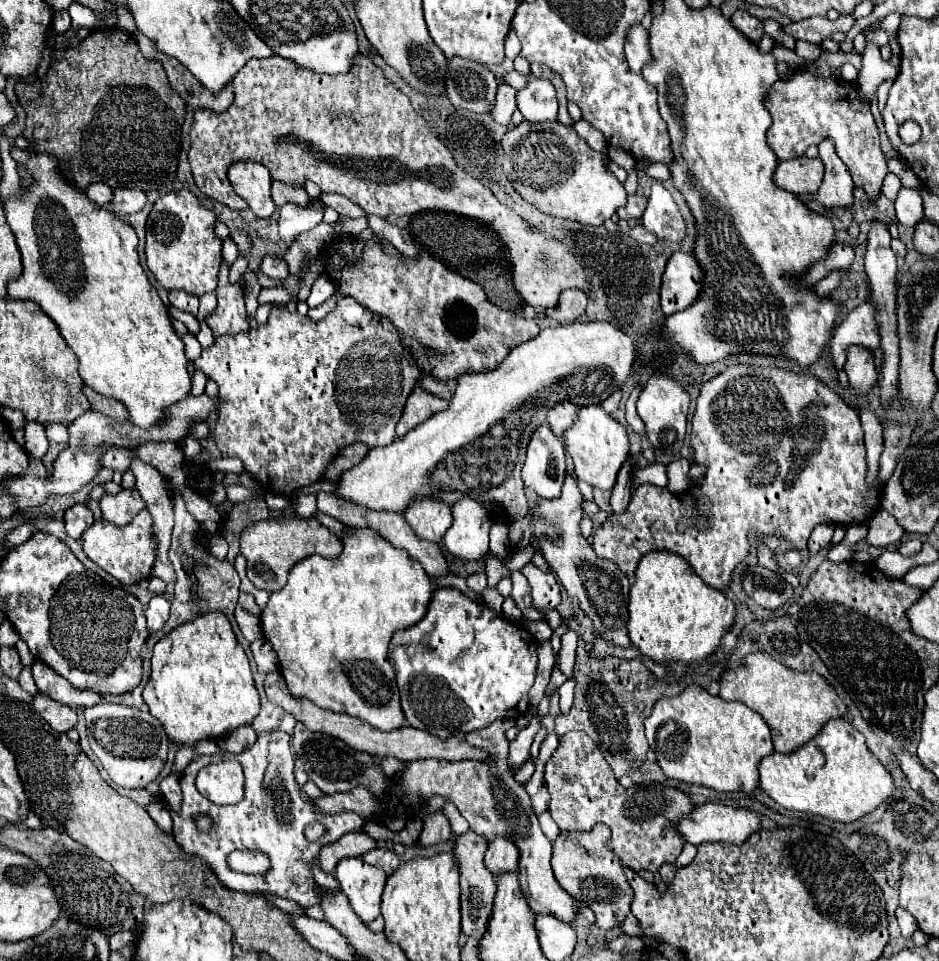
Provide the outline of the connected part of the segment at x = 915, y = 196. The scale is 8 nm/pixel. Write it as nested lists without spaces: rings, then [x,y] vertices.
[[[902,188],[896,202],[896,218],[904,226],[916,226],[922,218],[922,196],[914,188]]]

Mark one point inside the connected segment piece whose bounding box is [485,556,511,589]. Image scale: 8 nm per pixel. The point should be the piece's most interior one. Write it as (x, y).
(495, 571)

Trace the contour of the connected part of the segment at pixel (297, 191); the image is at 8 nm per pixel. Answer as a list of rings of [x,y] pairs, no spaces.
[[[274,180],[272,182],[272,200],[274,200],[276,208],[282,208],[284,202],[308,202],[308,196],[306,196],[304,188],[296,188],[292,184]]]

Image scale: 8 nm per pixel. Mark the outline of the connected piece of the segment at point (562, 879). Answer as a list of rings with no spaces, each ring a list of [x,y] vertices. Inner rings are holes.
[[[598,824],[590,832],[560,832],[560,836],[554,842],[552,868],[558,884],[562,884],[562,890],[566,890],[578,902],[578,906],[586,906],[596,914],[598,928],[608,932],[620,930],[620,924],[630,912],[634,892],[624,876],[624,870],[612,864],[608,826]],[[614,874],[618,874],[618,878]]]

